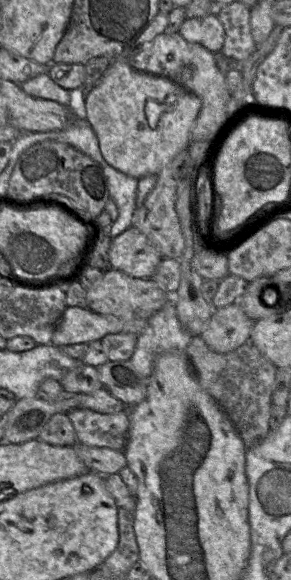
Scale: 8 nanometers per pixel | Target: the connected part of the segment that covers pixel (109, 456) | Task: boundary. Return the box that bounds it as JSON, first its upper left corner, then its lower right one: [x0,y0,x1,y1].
[73,443,127,476]

